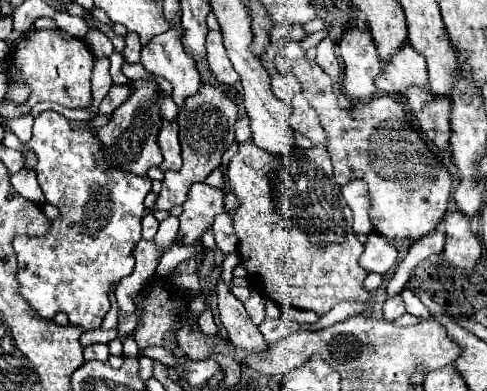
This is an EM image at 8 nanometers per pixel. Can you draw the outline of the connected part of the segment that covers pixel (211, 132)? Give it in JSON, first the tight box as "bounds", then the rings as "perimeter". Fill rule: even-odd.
{"bounds":[155,83,237,209],"perimeter":[[[201,83],[197,95],[187,97],[181,111],[177,113],[179,123],[179,143],[181,143],[181,157],[183,167],[179,171],[165,171],[161,193],[155,201],[155,209],[173,209],[175,205],[183,205],[189,193],[189,187],[197,181],[205,181],[209,173],[219,167],[223,149],[235,143],[235,121],[237,121],[237,105],[219,89],[209,83]]]}

